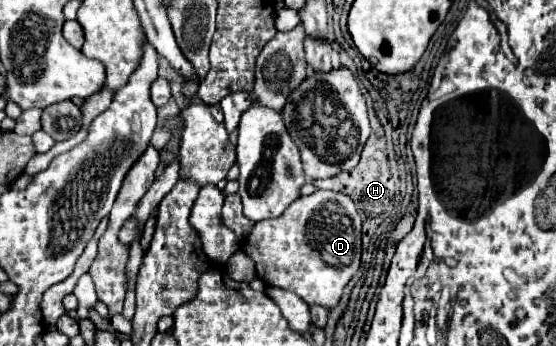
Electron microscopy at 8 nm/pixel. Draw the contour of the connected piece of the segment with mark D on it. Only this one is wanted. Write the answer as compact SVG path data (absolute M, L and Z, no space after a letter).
M317 190L311 196L301 196L299 200L295 200L283 212L283 216L257 222L243 244L243 252L255 262L257 278L267 286L295 292L309 306L319 304L331 310L341 300L343 288L357 274L361 264L361 216L349 196L331 190Z

